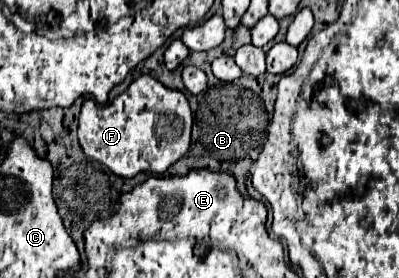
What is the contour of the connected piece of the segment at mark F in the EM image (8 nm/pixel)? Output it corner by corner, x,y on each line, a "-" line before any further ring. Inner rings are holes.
150,74
138,76
126,92
106,106
86,98
78,122
78,140
84,154
124,178
132,178
138,172
166,172
190,150
190,132
192,110
186,96
176,88
166,88

